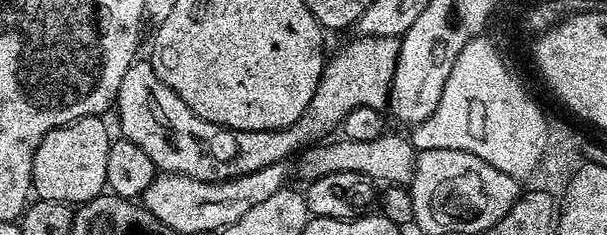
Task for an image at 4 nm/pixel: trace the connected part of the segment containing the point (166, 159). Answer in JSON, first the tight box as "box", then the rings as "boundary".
{"box":[117,34,399,180],"boundary":[[[360,34],[355,38],[356,40],[349,41],[332,60],[330,57],[324,63],[319,85],[305,114],[301,114],[301,118],[297,118],[297,122],[293,122],[289,127],[278,128],[272,132],[269,130],[233,130],[193,114],[193,110],[189,110],[189,106],[185,106],[185,102],[181,102],[181,98],[177,98],[177,94],[173,94],[173,90],[169,90],[169,86],[165,86],[161,78],[157,78],[150,59],[136,59],[135,63],[129,66],[129,70],[125,70],[125,78],[121,78],[117,97],[119,128],[123,131],[120,132],[122,139],[141,146],[141,150],[145,150],[149,158],[153,158],[159,172],[176,172],[198,180],[231,180],[235,176],[265,170],[265,166],[273,166],[273,162],[290,161],[308,146],[330,137],[332,135],[330,132],[334,128],[336,131],[342,125],[343,119],[353,110],[357,110],[357,106],[380,110],[388,107],[391,83],[395,77],[395,67],[399,58],[399,40],[393,37]]]}

